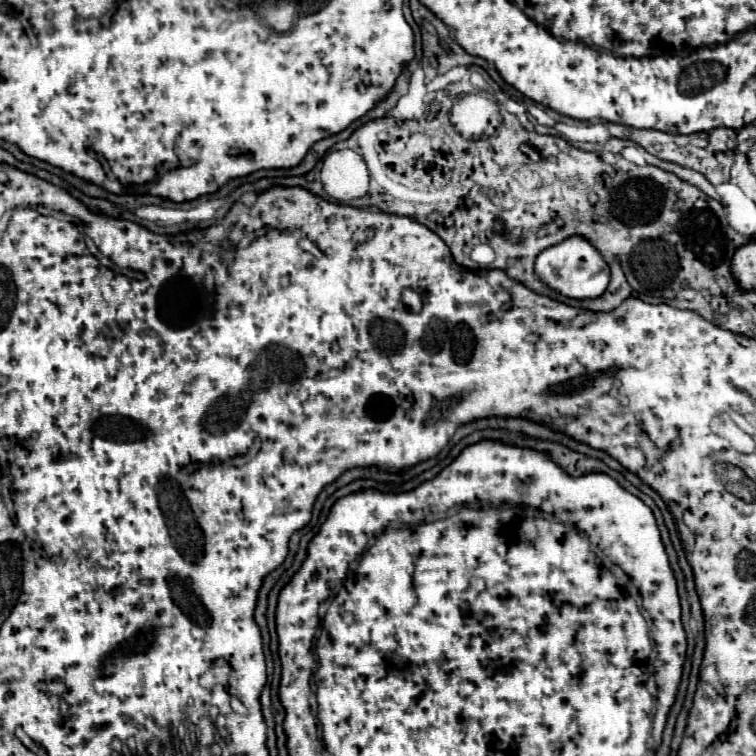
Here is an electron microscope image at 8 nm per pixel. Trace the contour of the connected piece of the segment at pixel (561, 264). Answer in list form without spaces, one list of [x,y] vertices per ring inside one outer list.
[[[569,236],[567,240],[543,250],[535,260],[535,274],[553,290],[569,298],[599,298],[611,280],[611,270],[599,250],[585,236]]]

